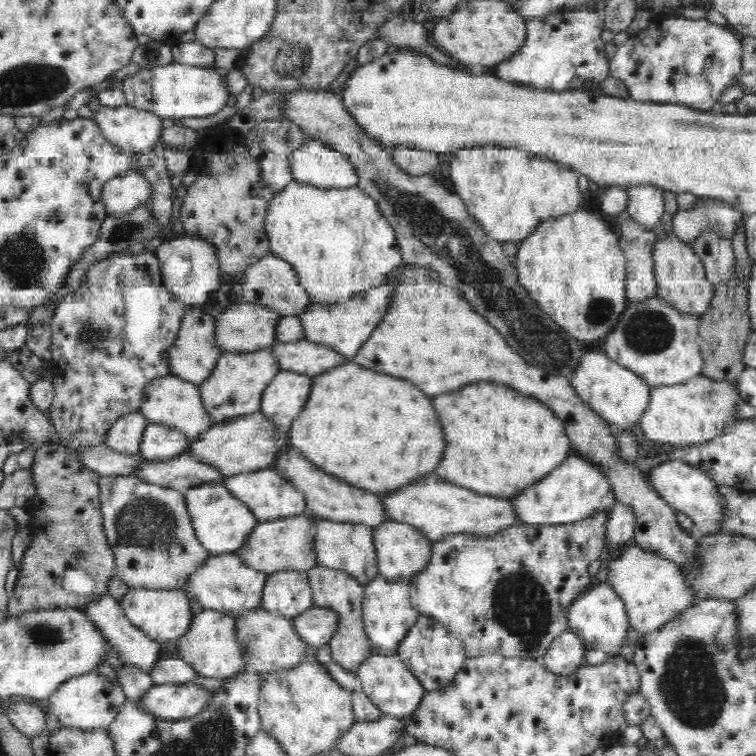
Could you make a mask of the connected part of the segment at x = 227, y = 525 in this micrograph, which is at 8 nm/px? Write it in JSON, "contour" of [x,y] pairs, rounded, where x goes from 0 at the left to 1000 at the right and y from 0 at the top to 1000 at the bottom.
{"contour":[[[270,639],[269,642],[243,648],[247,660],[247,676],[258,697],[259,712],[280,734],[310,731],[324,721],[333,701],[343,692],[333,676],[304,648],[291,639]]]}

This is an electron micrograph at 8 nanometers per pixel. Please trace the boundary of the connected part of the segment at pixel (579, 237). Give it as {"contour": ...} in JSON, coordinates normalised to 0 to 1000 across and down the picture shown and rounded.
{"contour":[[[767,276],[762,282],[729,288],[709,300],[696,317],[685,320],[685,327],[683,358],[687,374],[698,385],[698,392],[709,399],[714,410],[730,419],[757,447],[783,452],[813,435],[832,402],[827,380],[829,347],[819,311],[810,307],[794,286]]]}

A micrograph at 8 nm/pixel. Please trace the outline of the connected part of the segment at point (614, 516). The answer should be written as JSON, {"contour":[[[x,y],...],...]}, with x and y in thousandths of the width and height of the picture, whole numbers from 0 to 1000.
{"contour":[[[815,664],[810,676],[804,677],[802,690],[802,712],[799,720],[803,728],[810,720],[824,720],[836,714],[840,708],[841,681],[832,667]]]}

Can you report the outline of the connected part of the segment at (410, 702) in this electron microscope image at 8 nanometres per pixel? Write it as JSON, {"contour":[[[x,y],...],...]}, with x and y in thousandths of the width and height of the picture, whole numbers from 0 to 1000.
{"contour":[[[495,862],[493,868],[476,881],[470,894],[479,905],[478,913],[481,919],[504,939],[505,944],[524,950],[532,951],[544,946],[563,918],[556,899],[550,898],[526,866],[509,868]]]}

